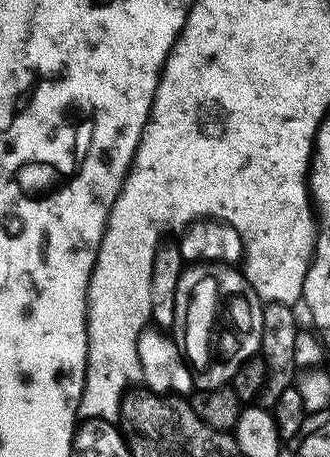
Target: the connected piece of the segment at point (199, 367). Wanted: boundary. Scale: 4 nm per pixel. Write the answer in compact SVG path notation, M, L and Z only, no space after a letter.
M231 268L212 270L215 270L212 274L197 279L191 290L183 342L181 340L186 361L194 374L195 390L216 390L218 386L228 385L237 368L261 350L264 303L242 273L234 274Z

